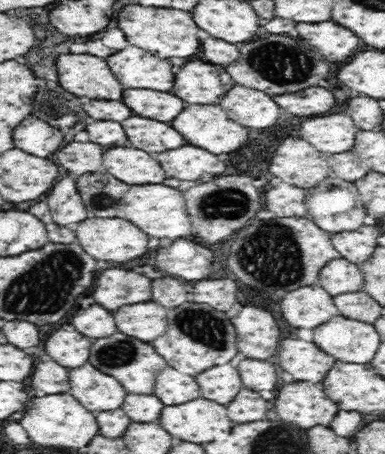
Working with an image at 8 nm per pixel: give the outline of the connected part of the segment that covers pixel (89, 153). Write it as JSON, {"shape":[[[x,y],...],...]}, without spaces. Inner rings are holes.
{"shape":[[[72,141],[56,155],[58,155],[58,163],[66,167],[71,175],[77,177],[86,172],[98,172],[103,163],[102,153],[104,149],[100,145]]]}

